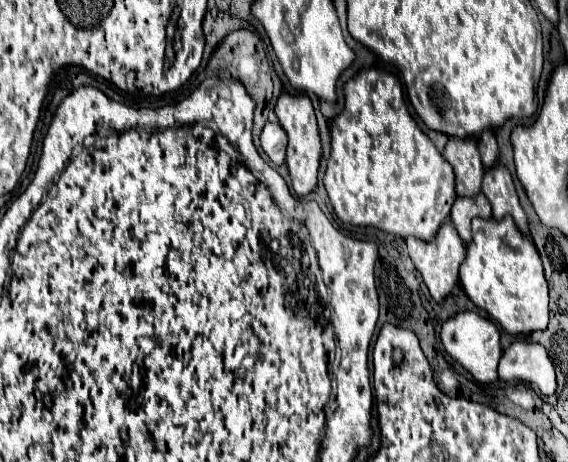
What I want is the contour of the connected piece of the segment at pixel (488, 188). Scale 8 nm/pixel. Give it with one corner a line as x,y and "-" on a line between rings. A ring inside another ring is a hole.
496,164
494,168
488,168
484,172
482,192
490,200
496,220
502,220
506,214
510,214
514,218
514,222
518,222
518,228
524,234
528,234
526,214
518,202
518,194
514,188
512,174
504,164

